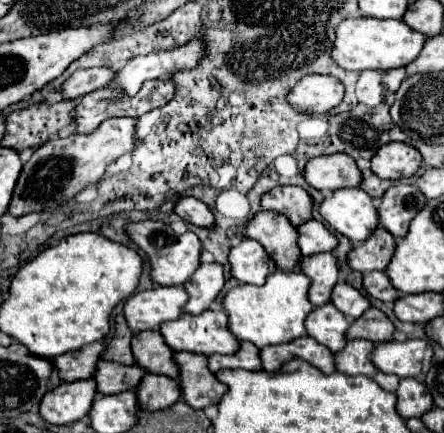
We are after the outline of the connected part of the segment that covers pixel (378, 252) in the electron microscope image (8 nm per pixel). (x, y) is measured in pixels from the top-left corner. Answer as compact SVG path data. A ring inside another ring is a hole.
M377 227L377 231L373 231L371 237L367 237L361 245L353 247L347 253L347 263L353 271L361 271L361 273L385 271L393 251L395 251L393 235L383 227Z

